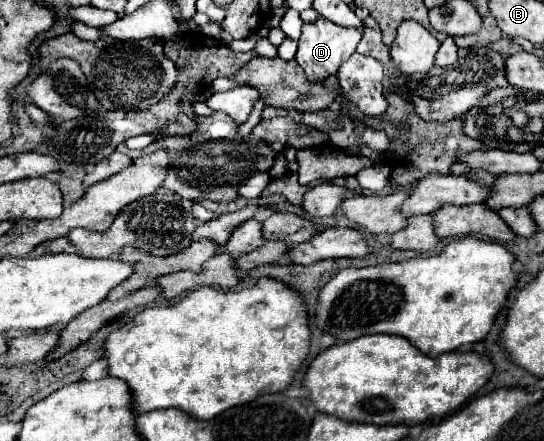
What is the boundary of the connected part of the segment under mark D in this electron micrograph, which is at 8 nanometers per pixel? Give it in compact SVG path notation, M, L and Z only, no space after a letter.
M318 17L314 23L306 23L302 27L302 35L298 39L298 51L296 51L296 63L304 69L306 77L310 81L322 81L338 71L338 67L350 59L350 55L356 51L356 45L360 43L362 33L358 29L340 27L324 17Z

